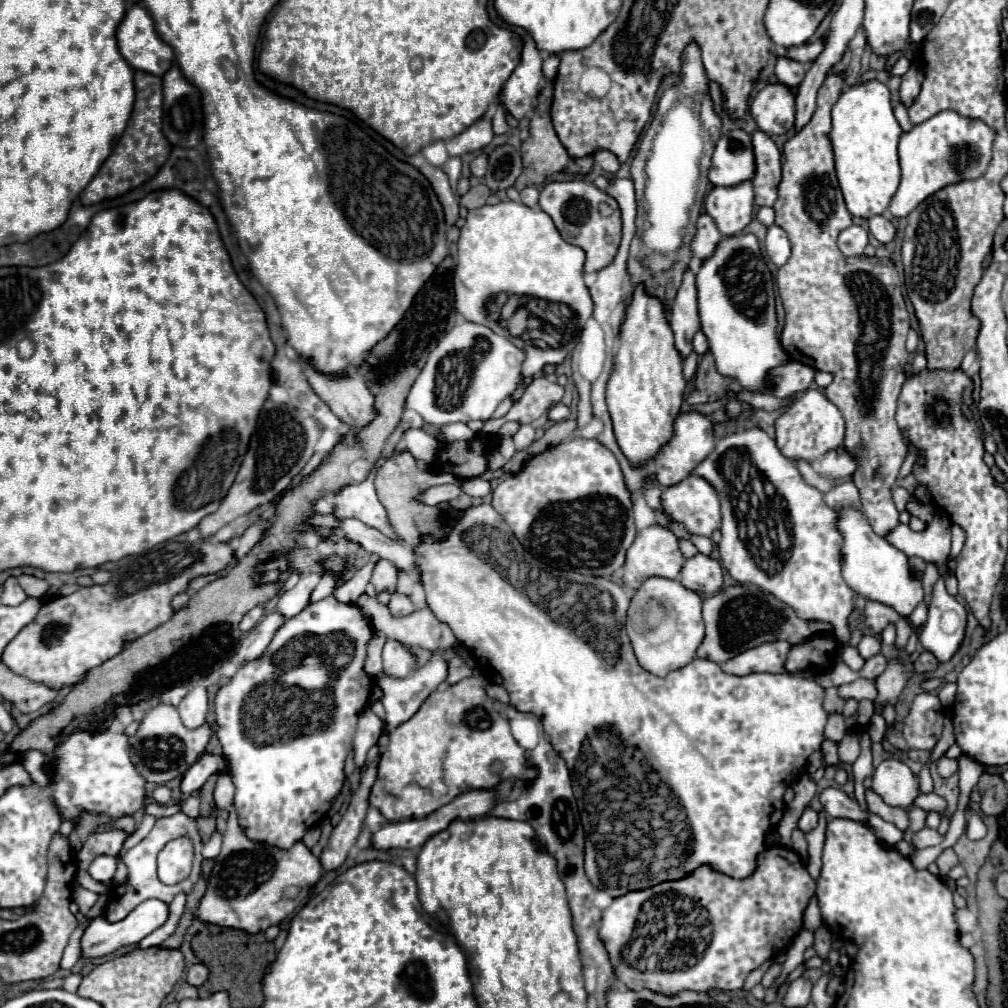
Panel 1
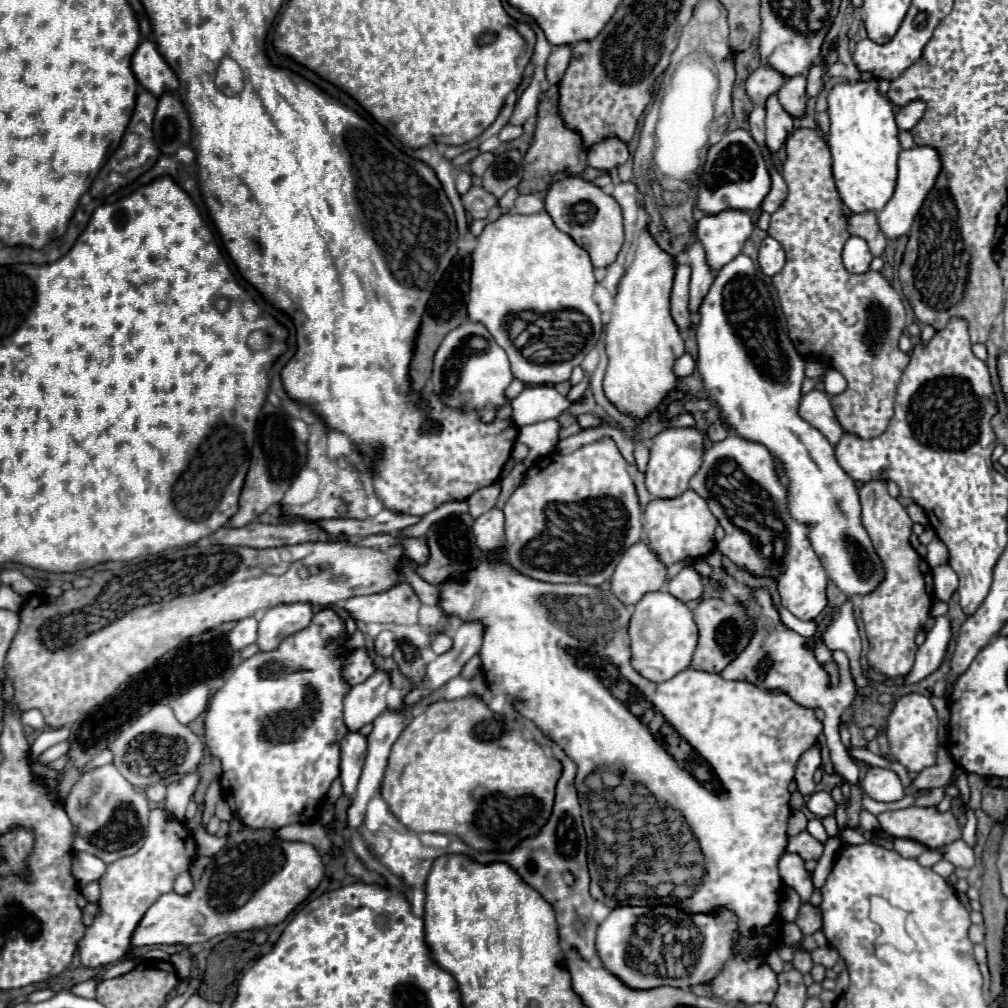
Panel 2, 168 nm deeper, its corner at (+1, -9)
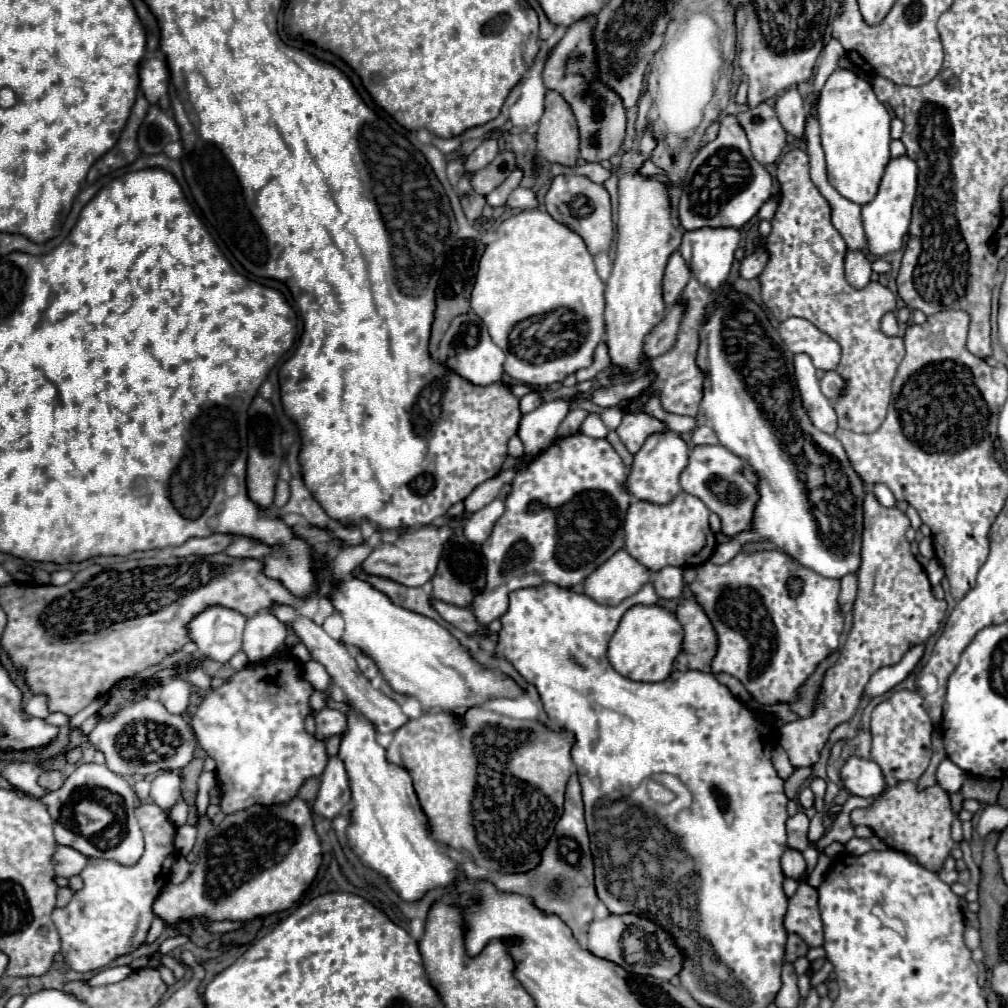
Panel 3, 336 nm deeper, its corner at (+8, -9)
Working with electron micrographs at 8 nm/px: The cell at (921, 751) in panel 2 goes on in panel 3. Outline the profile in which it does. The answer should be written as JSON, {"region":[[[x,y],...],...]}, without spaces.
{"region":[[[897,690],[887,700],[875,706],[871,714],[871,758],[881,766],[885,778],[917,782],[927,770],[933,748],[931,748],[933,724],[923,708],[923,696],[911,690]]]}

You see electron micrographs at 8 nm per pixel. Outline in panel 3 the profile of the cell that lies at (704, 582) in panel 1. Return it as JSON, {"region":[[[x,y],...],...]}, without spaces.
{"region":[[[667,566],[661,568],[655,576],[653,576],[653,586],[659,598],[679,598],[681,590],[683,590],[683,570],[675,568],[675,566]]]}

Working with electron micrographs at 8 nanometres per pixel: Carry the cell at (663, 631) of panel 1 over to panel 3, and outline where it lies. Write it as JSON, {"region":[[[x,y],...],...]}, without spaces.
{"region":[[[657,604],[633,606],[631,610],[625,612],[625,616],[619,622],[619,628],[615,630],[609,642],[607,660],[621,676],[639,682],[661,682],[671,674],[671,666],[675,656],[679,654],[681,642],[683,642],[683,628],[679,628],[679,622],[669,610]]]}

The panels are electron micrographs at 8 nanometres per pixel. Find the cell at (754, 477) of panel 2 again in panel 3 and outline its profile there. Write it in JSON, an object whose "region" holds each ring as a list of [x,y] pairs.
{"region":[[[695,446],[689,454],[689,464],[681,472],[681,488],[697,496],[711,512],[719,514],[721,518],[721,532],[727,536],[735,536],[739,528],[747,528],[747,520],[751,520],[751,512],[755,508],[755,500],[759,498],[759,492],[755,492],[755,486],[747,482],[741,474],[743,460],[735,456],[733,452],[727,452],[723,446]]]}

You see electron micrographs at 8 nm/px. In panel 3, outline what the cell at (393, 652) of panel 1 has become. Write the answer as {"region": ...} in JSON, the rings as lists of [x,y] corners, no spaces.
{"region":[[[323,708],[319,714],[315,714],[315,738],[317,740],[327,740],[339,732],[343,732],[343,714],[341,712]]]}

